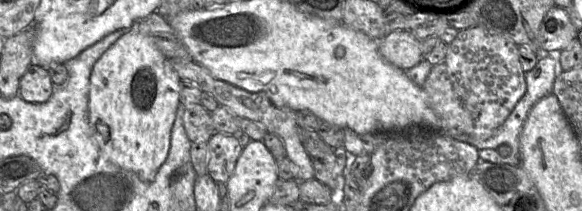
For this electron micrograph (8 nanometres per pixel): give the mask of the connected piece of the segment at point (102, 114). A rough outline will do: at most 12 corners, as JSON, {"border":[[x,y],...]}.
{"border":[[134,28],[94,64],[101,151],[152,181],[180,77]]}

